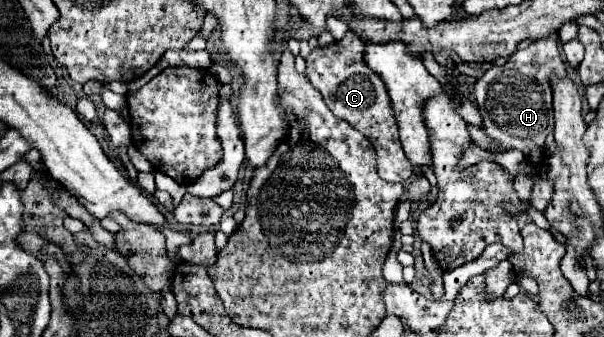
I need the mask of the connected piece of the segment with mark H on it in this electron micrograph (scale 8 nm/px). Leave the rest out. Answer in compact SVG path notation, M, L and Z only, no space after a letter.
M557 31L529 43L525 51L515 51L503 67L491 67L475 83L475 101L483 115L485 133L505 149L519 149L531 163L543 161L545 137L553 131L553 109L551 109L551 75L565 75L561 61Z

